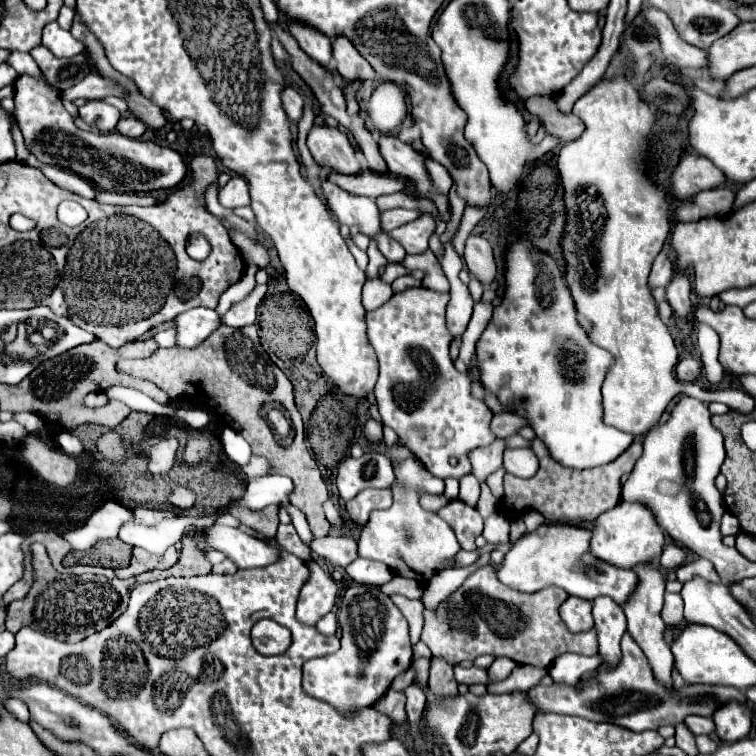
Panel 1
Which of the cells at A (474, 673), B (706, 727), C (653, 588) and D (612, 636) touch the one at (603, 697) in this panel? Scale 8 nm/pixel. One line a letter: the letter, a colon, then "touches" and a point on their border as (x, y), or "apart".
A: apart
B: touches (697, 715)
C: touches (649, 664)
D: touches (621, 655)

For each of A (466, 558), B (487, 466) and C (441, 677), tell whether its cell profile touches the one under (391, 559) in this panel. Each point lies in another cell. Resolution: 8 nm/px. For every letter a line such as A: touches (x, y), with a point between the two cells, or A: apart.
A: touches (453, 557)
B: apart
C: apart

